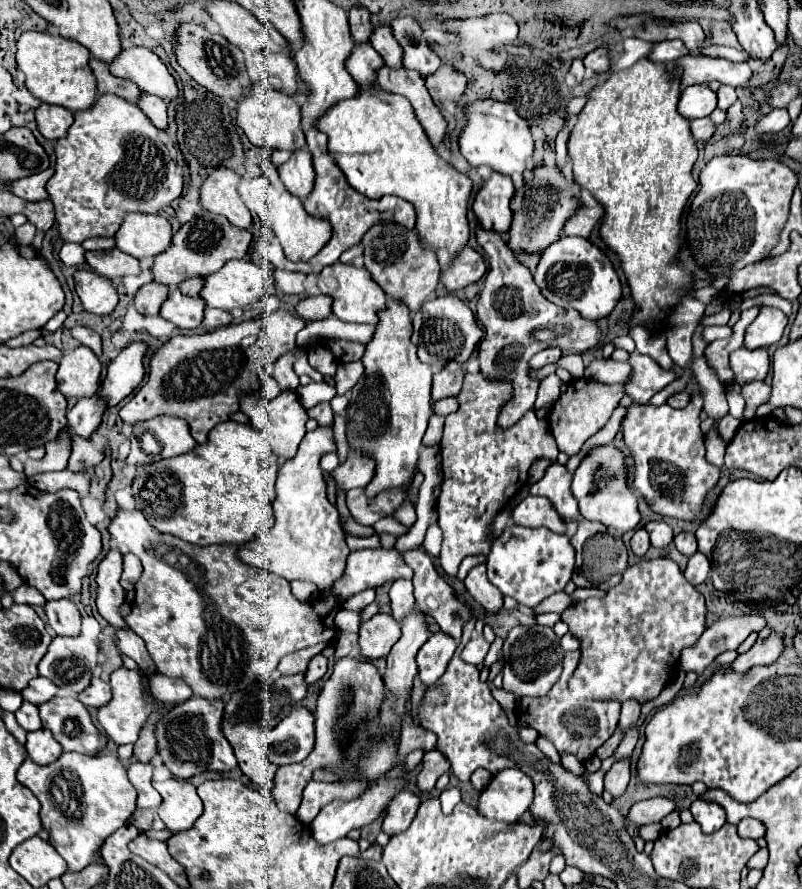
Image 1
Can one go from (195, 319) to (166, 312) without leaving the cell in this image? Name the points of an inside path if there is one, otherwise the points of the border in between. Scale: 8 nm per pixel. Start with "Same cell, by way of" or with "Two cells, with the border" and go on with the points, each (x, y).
Same cell, by way of (182, 319)

